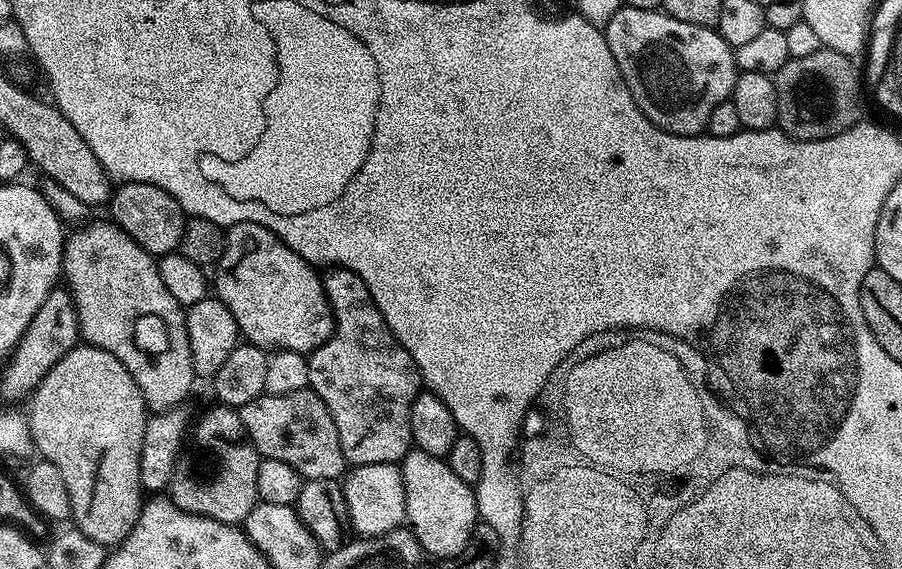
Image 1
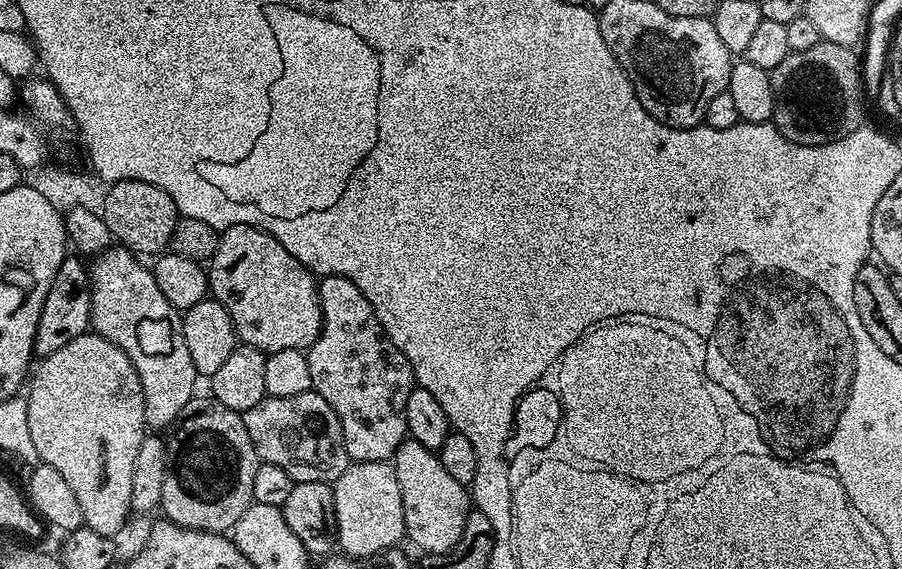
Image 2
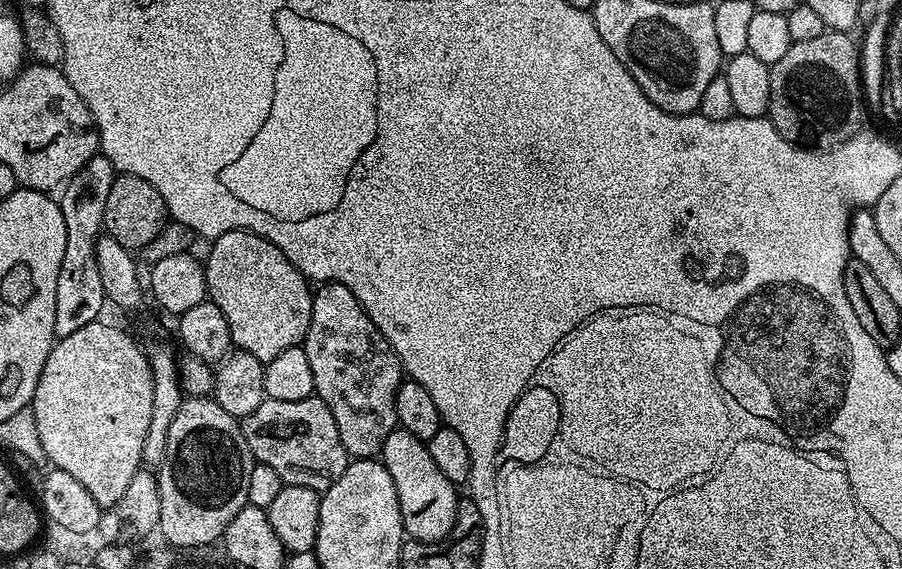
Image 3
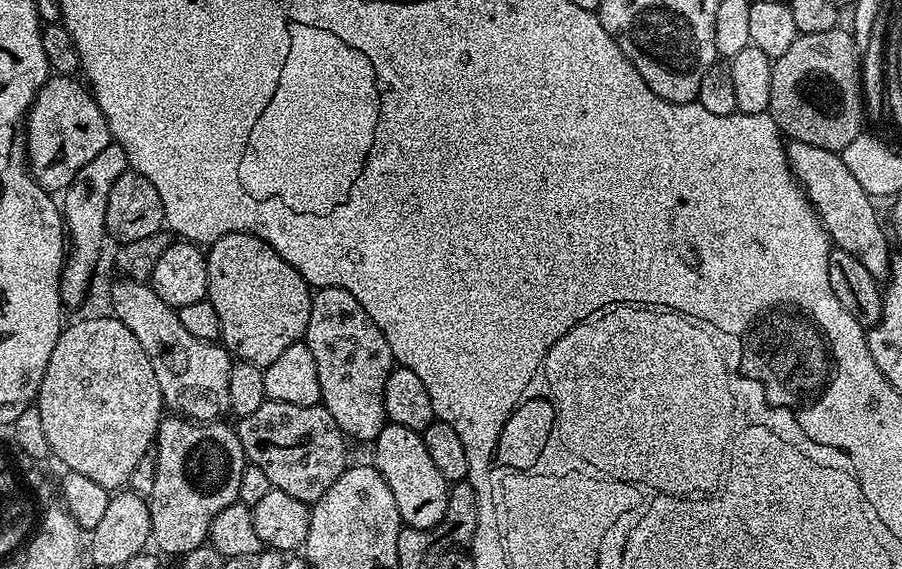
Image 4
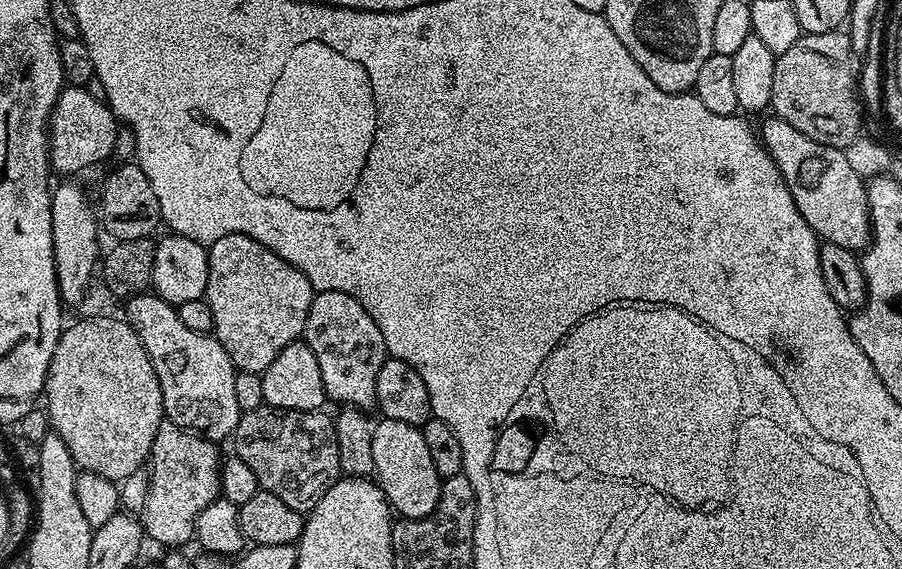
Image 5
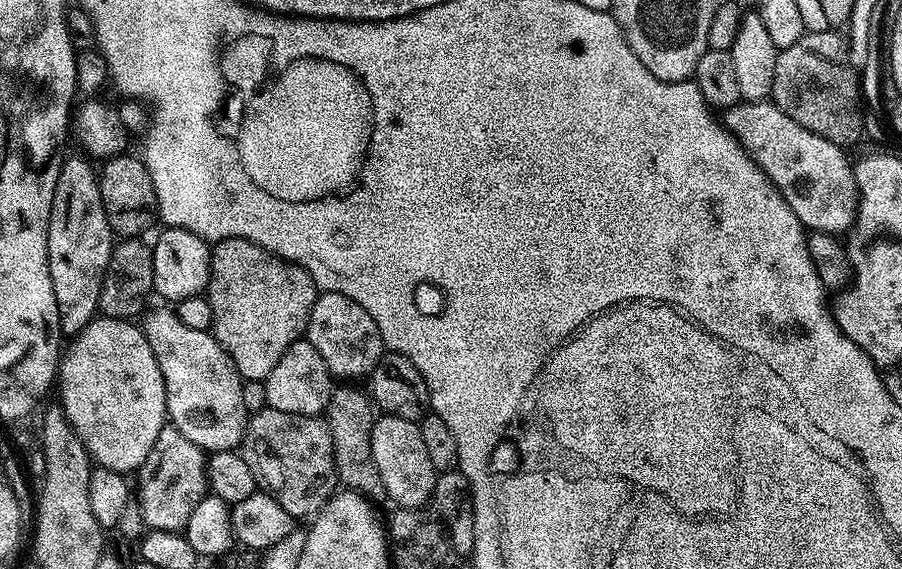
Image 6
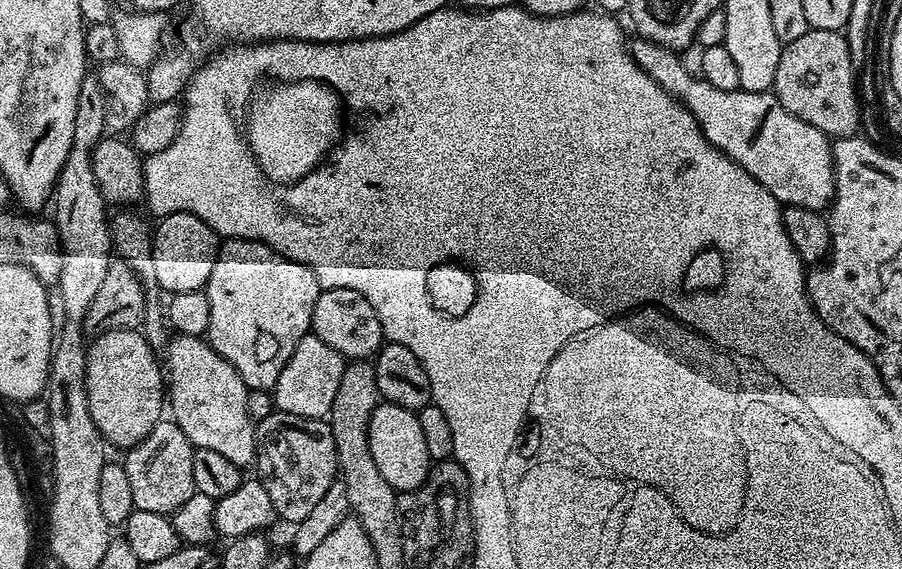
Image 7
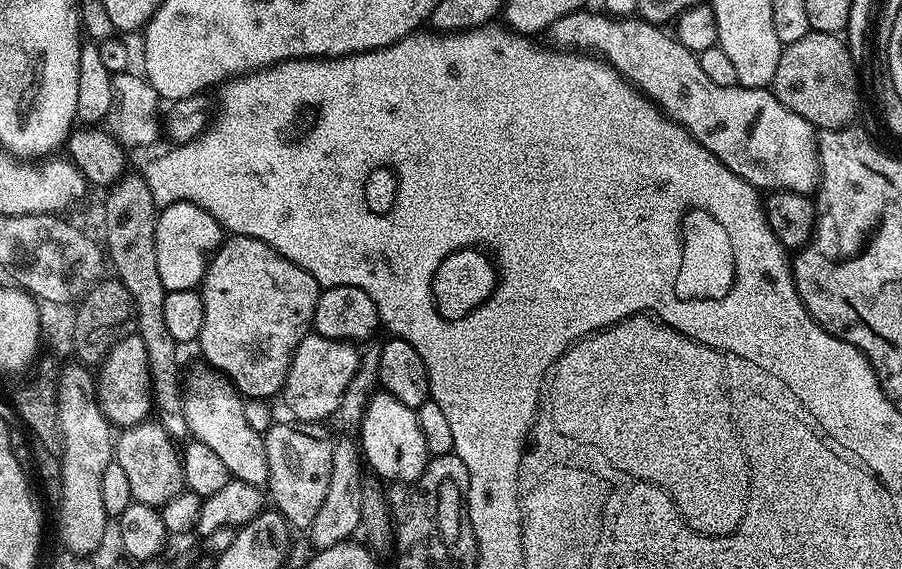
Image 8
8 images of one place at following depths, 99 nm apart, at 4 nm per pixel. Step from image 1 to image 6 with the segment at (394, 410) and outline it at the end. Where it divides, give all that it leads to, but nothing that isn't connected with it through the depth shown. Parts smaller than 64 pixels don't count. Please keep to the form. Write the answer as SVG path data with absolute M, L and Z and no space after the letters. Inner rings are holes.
M320 292L317 295L310 310L306 338L310 346L322 354L322 360L333 377L344 382L359 381L359 376L367 377L386 354L378 322L374 322L374 318L370 318L370 314L366 314L364 307L354 302L354 298L346 298L346 294L337 292Z

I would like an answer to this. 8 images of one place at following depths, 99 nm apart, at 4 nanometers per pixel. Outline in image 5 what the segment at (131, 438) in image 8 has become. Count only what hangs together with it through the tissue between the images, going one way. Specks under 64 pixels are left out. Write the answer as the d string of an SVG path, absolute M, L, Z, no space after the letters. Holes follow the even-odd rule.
M167 418L160 421L158 434L154 434L152 454L150 457L150 479L148 497L142 513L142 523L149 541L165 544L165 549L176 550L187 540L193 539L196 530L196 519L212 502L221 495L220 470L222 455L213 441L186 428L179 428L173 420Z

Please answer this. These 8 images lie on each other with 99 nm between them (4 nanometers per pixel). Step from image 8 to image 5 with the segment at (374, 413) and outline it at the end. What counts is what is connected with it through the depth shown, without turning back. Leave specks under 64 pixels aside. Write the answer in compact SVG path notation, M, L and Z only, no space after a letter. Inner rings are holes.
M381 419L379 423L372 429L375 479L397 517L406 520L426 518L440 501L442 477L438 470L434 470L434 461L426 447L424 433L417 425L406 422Z

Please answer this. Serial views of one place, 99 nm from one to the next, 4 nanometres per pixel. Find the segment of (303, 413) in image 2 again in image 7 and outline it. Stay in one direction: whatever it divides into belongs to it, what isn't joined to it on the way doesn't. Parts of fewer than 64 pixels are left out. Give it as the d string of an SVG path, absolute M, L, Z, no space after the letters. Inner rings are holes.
M272 411L256 424L256 439L258 451L254 468L260 471L258 479L266 486L266 494L270 494L277 517L281 521L289 520L289 525L295 526L322 502L322 494L338 480L334 436L329 421Z

